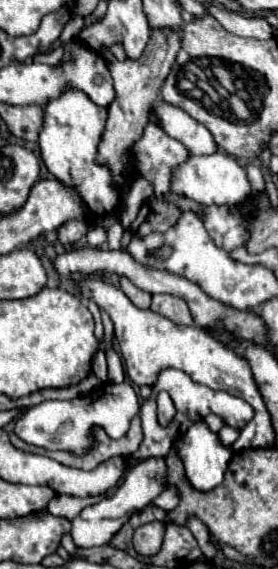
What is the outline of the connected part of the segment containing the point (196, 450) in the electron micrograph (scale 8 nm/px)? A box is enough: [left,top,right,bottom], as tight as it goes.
[173,422,233,492]

